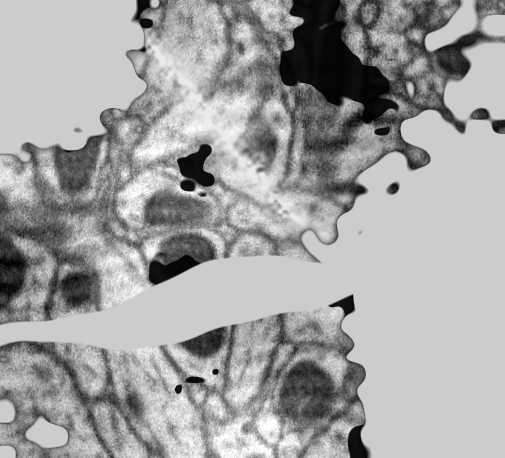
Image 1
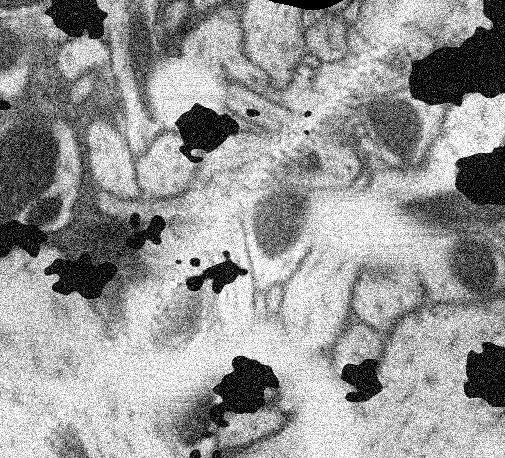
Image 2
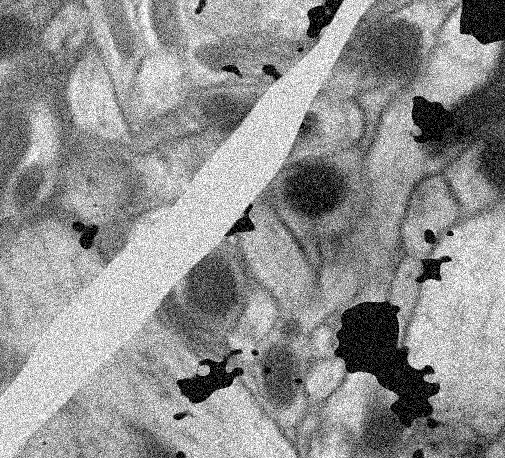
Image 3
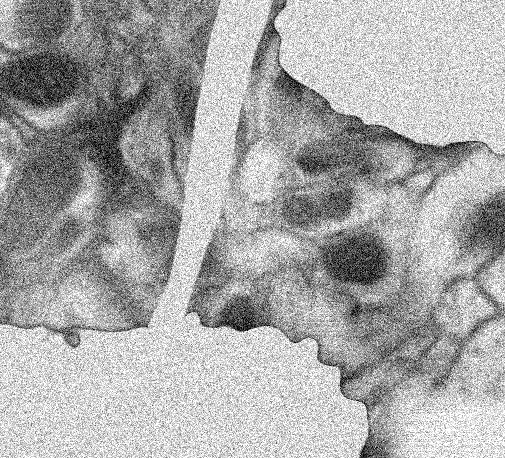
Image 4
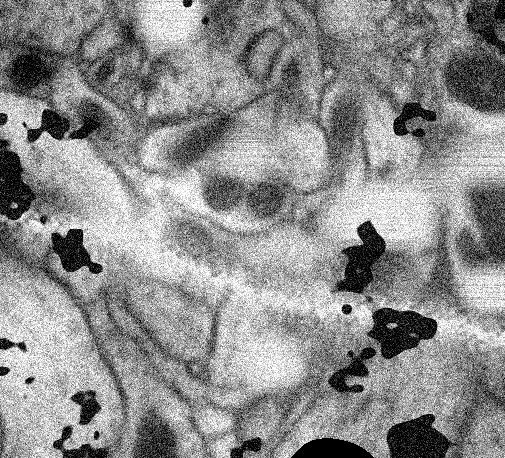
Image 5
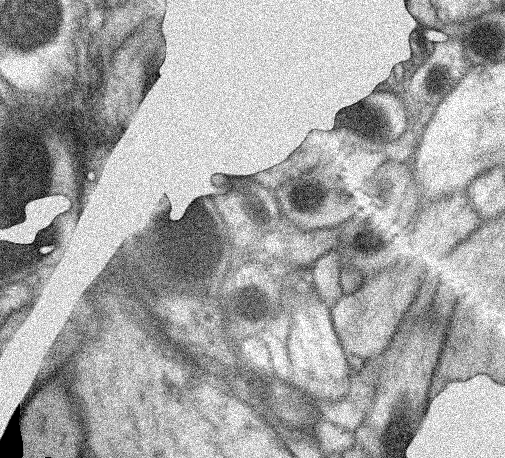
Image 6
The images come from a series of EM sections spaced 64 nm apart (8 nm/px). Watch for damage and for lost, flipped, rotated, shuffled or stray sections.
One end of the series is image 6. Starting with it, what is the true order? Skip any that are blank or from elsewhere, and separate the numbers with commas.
6, 5, 4, 3, 2, 1

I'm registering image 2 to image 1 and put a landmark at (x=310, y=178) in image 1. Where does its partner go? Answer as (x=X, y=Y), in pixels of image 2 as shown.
(x=154, y=127)

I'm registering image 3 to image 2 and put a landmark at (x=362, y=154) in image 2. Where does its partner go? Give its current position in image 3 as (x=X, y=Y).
(x=362, y=101)

